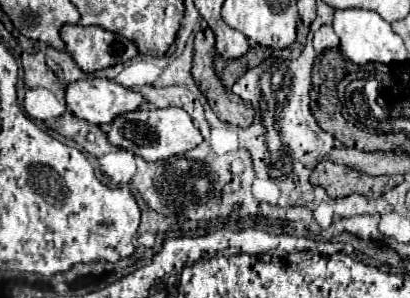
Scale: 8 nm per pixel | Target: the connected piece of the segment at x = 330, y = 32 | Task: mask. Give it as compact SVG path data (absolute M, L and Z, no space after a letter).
M321 26L321 28L315 32L313 46L315 46L317 52L329 50L329 48L339 48L339 38L337 38L333 26Z

